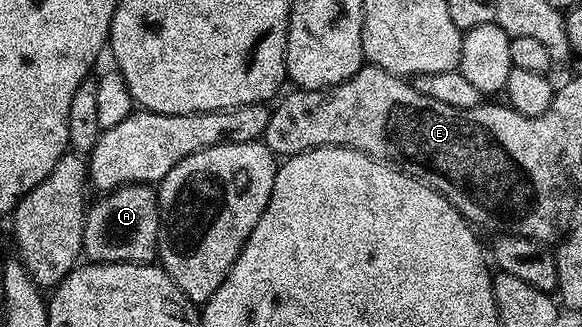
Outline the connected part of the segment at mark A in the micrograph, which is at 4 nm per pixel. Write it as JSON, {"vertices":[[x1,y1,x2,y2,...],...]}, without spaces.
{"vertices":[[121,185,110,189,97,202,88,206,83,227,84,256,93,263,132,261,144,265,158,260,157,240,161,226,161,208,157,205,157,189,148,185]]}

